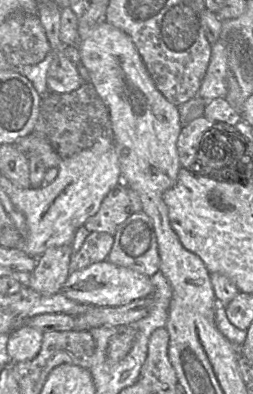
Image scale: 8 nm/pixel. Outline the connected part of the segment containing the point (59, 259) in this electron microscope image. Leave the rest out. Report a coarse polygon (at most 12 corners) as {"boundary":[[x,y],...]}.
{"boundary":[[71,244],[37,258],[29,288],[60,293],[71,273]]}

